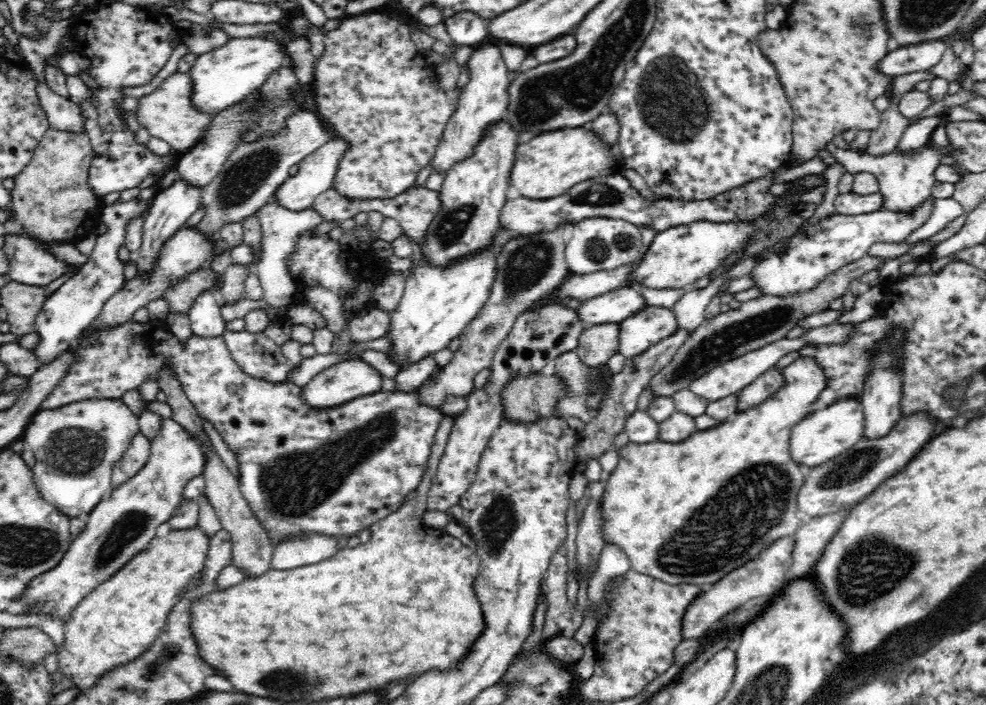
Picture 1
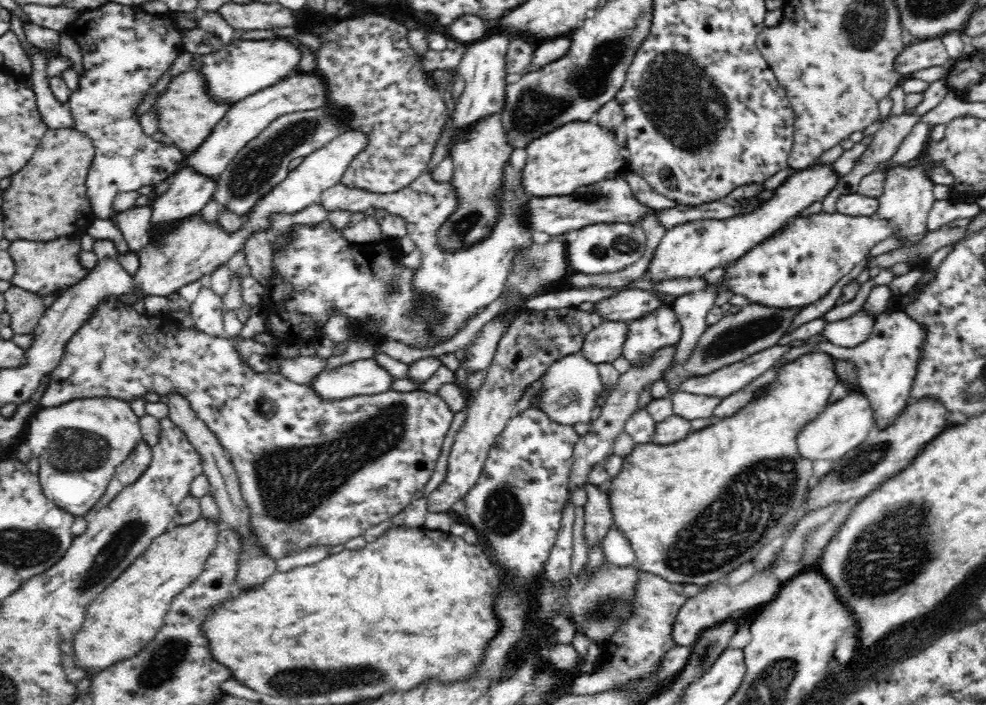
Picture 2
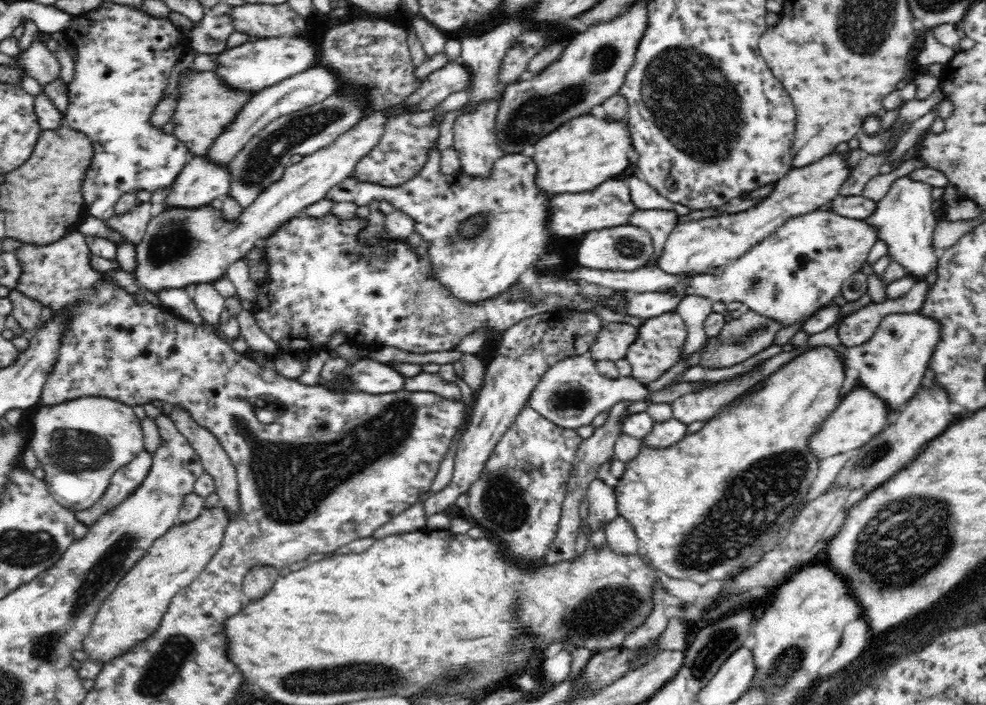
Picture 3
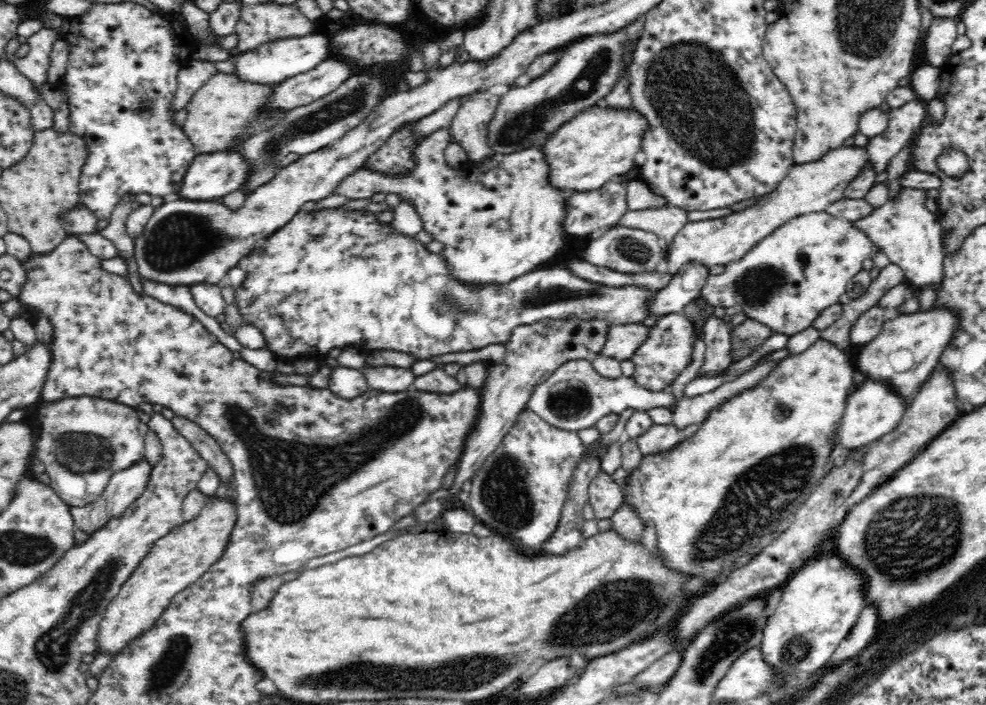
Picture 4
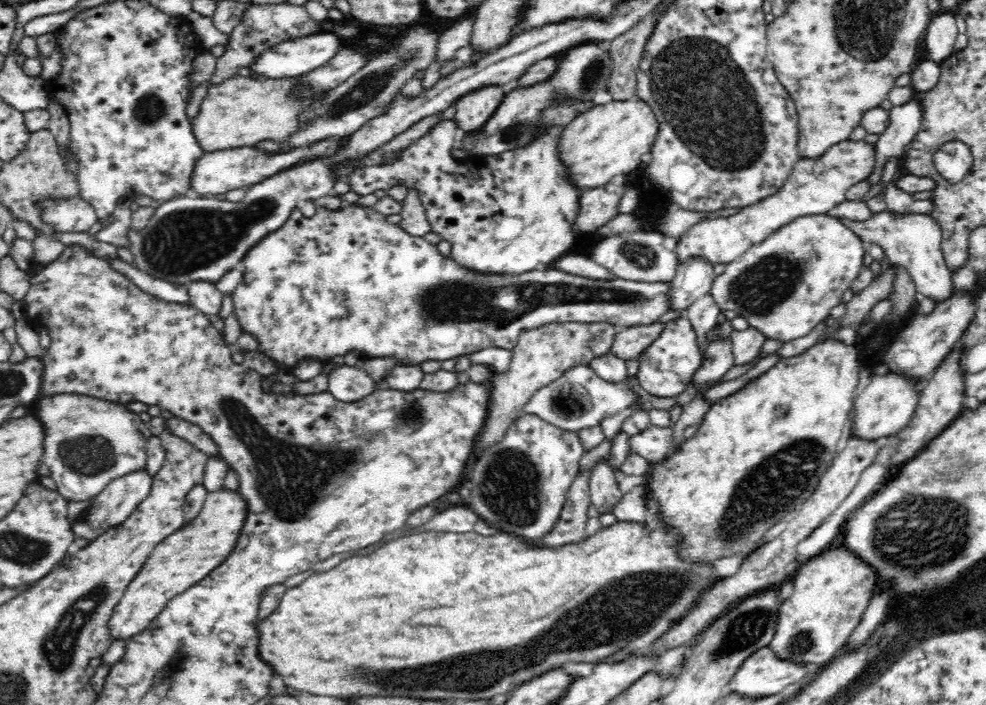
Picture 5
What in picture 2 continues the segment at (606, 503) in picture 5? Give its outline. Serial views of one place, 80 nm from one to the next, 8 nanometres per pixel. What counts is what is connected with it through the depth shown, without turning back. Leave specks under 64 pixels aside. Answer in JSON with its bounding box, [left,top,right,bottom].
[583,482,615,546]

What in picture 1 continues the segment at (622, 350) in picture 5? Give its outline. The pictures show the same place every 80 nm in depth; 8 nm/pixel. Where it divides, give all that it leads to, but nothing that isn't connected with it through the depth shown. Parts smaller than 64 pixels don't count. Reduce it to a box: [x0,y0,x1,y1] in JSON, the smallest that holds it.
[576,323,619,368]

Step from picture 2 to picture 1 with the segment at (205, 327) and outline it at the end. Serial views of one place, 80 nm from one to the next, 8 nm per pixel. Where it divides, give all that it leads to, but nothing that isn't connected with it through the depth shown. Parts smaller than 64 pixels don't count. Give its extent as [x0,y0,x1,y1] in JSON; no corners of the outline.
[189,290,225,338]

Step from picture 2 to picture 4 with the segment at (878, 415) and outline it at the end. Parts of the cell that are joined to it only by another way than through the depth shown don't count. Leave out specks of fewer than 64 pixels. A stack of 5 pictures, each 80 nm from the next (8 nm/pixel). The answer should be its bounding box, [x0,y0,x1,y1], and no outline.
[854,305,959,400]

